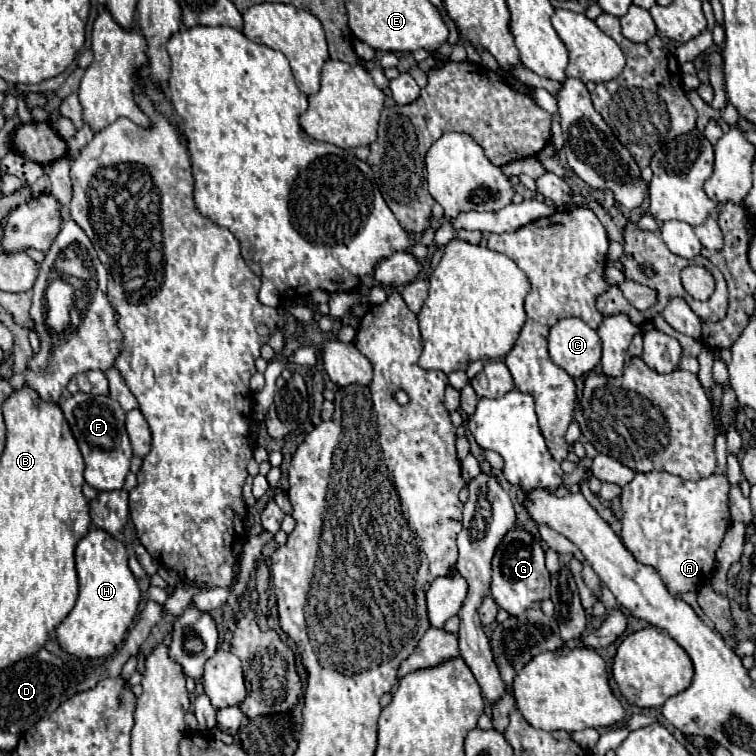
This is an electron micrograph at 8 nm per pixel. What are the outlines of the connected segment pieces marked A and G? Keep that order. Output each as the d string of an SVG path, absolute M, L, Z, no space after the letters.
M651 471L637 473L631 483L623 487L621 493L621 541L625 549L643 565L653 567L663 579L665 587L671 595L681 595L685 591L697 591L711 581L715 567L715 553L725 537L725 531L731 523L729 507L729 481L721 473L713 473L711 477L699 481L685 481L677 475L669 475L667 471Z
M511 529L503 537L493 557L491 593L497 605L511 615L521 615L527 607L541 607L541 601L549 599L549 571L545 569L545 551L529 531Z

